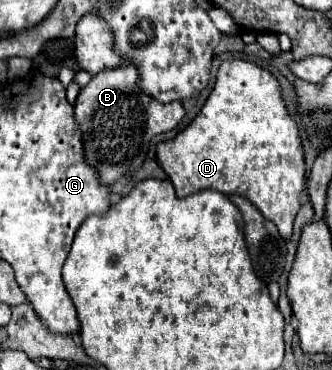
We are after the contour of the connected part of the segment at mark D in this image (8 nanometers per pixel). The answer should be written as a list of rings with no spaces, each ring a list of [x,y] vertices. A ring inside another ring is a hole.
[[[223,61],[217,71],[215,89],[205,101],[201,113],[175,139],[157,145],[157,161],[169,175],[179,197],[193,195],[201,189],[247,197],[265,219],[273,221],[283,237],[291,237],[293,219],[301,207],[301,191],[305,185],[305,151],[299,127],[287,111],[279,81],[263,67],[251,61]]]

